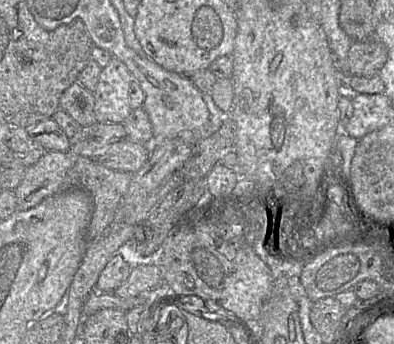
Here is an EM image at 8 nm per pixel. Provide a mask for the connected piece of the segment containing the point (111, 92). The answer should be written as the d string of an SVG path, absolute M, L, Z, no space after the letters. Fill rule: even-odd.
M112 57L108 65L102 68L98 83L93 91L96 122L102 124L123 124L132 110L129 102L129 89L132 80L132 75L127 66L116 57Z

